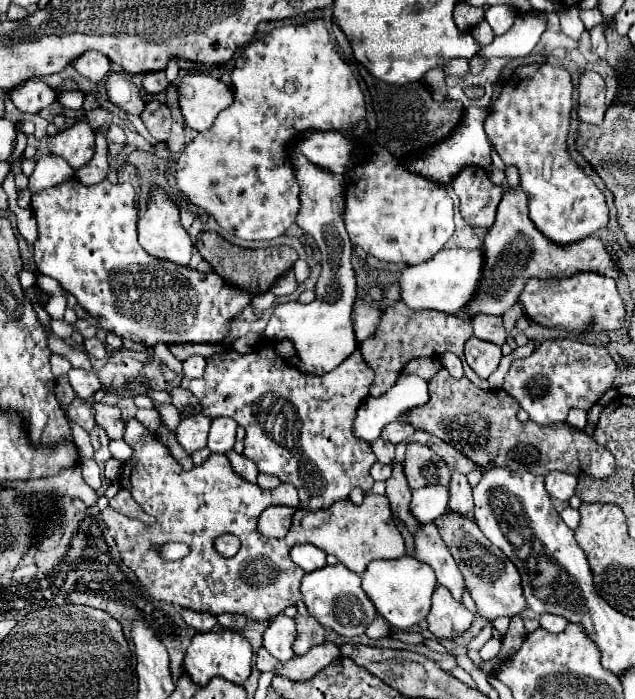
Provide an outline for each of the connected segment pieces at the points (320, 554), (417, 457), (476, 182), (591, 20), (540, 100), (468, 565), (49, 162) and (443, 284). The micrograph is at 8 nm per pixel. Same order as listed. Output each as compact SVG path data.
M296 545L296 547L292 547L290 557L306 573L316 571L320 567L326 567L326 553L314 545Z
M408 443L404 475L410 489L420 489L426 485L450 485L450 471L442 457L438 457L430 447Z
M466 167L454 177L452 189L460 199L460 213L468 225L480 229L494 225L496 207L504 189L494 185L484 169Z
M580 9L580 19L584 21L586 29L592 29L594 25L598 25L598 23L604 21L604 17L600 15L598 9Z
M544 63L544 65L526 65L518 67L500 97L492 103L492 115L488 115L484 129L496 151L500 153L506 165L516 165L520 171L520 187L528 195L530 219L536 229L556 245L570 245L580 239L590 237L592 233L606 229L608 225L608 207L604 193L592 183L588 175L568 157L566 153L566 135L570 125L572 109L572 79L564 65Z
M446 513L440 519L436 519L434 523L462 571L466 589L470 591L470 595L478 607L478 615L488 621L494 621L498 617L520 615L526 609L526 599L522 595L520 573L516 571L512 561L504 559L504 553L498 547L494 547L484 537L484 533L478 529L478 525L468 517L460 517L456 513Z
M44 155L36 161L36 169L29 176L28 189L30 191L42 191L48 187L54 187L66 179L74 177L74 169L56 155Z
M442 249L426 263L406 267L400 275L400 299L412 309L436 309L452 315L460 315L464 307L476 297L484 267L482 249Z

